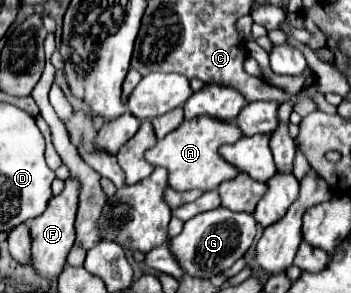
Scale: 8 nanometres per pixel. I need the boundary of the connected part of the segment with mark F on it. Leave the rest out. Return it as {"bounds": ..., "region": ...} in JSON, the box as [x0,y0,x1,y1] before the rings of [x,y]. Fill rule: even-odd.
{"bounds":[30,177,78,277],"region":[[[68,177],[64,181],[64,189],[60,195],[52,197],[46,211],[38,217],[34,217],[30,225],[30,235],[32,235],[32,267],[38,271],[42,277],[56,277],[62,271],[62,265],[66,263],[66,255],[74,245],[74,219],[76,219],[76,207],[78,207],[78,179]]]}

